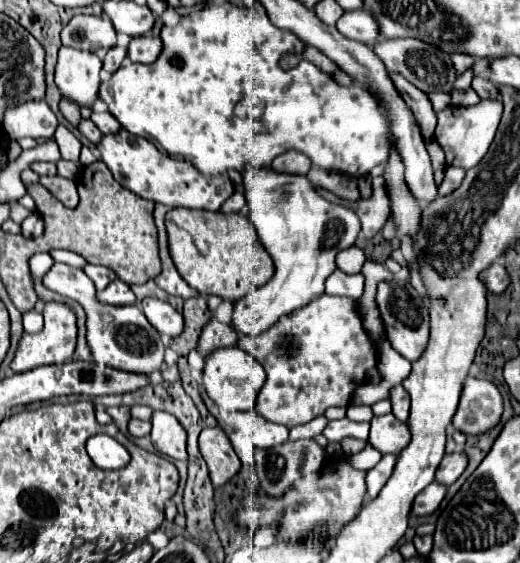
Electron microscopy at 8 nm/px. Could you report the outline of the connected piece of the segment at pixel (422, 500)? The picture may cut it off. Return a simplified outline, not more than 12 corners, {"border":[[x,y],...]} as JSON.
{"border":[[432,482],[412,502],[414,516],[428,516],[440,506],[446,486]]}

